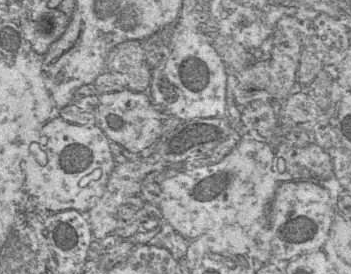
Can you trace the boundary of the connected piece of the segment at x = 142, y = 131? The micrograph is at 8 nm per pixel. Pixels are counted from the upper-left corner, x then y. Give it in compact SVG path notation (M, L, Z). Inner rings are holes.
M124 89L118 92L101 93L93 110L96 125L110 142L115 142L131 153L139 153L154 145L162 136L162 108L153 103L146 92Z

